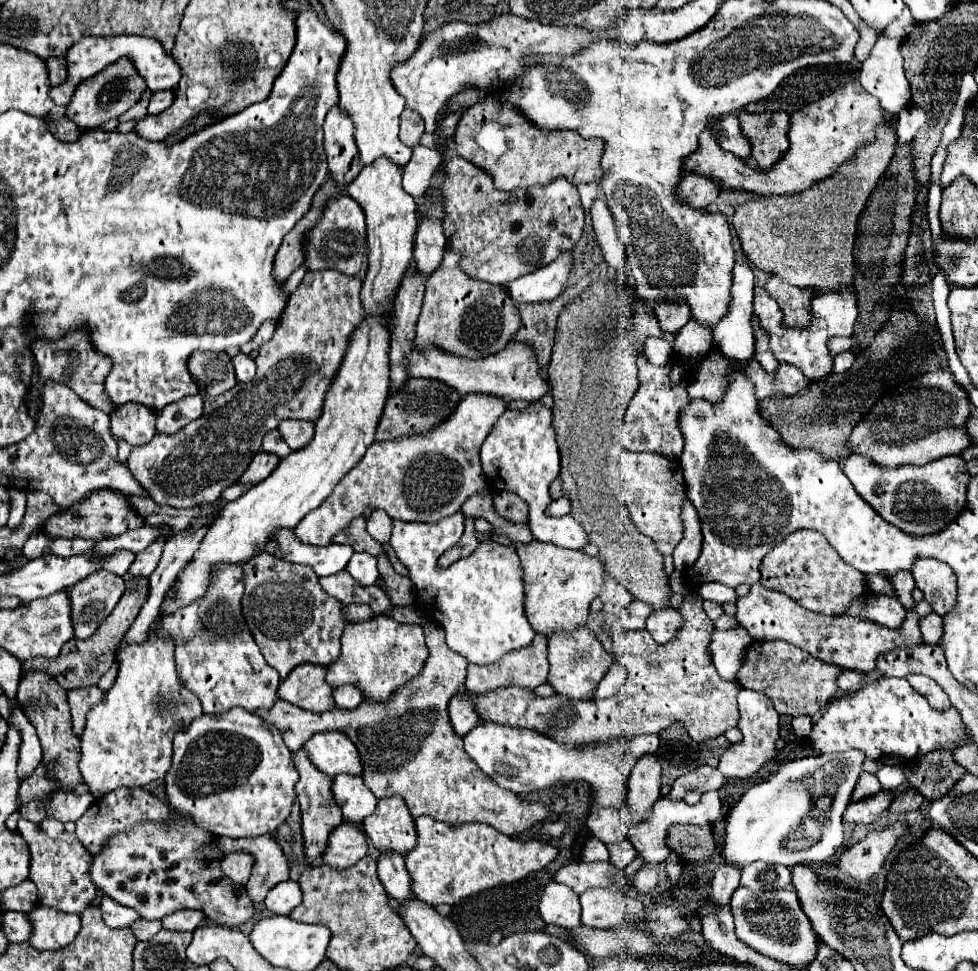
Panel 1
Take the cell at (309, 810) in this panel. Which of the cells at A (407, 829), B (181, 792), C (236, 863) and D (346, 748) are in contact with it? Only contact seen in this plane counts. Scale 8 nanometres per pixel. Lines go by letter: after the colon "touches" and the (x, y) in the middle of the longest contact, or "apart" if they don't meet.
A: apart
B: touches (298, 774)
C: apart
D: touches (315, 765)

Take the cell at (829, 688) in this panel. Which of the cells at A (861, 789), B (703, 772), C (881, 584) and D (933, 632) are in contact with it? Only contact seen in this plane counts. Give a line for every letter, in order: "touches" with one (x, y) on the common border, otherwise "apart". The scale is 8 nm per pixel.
A: apart
B: apart
C: apart
D: apart

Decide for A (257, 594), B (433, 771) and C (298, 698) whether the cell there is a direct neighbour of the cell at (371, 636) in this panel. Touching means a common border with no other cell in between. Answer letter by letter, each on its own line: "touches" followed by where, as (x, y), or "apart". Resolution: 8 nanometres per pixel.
A: touches (340, 645)
B: touches (412, 678)
C: touches (326, 680)

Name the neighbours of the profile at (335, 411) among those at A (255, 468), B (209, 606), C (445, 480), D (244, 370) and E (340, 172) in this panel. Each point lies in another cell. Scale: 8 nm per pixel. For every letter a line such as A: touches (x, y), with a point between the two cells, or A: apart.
A: touches (269, 475)
B: touches (207, 589)
C: touches (334, 488)
D: apart
E: touches (353, 179)

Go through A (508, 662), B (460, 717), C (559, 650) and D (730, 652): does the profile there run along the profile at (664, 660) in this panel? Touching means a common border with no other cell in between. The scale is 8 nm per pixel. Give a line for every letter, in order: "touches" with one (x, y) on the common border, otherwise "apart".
A: touches (497, 688)
B: touches (471, 704)
C: touches (573, 698)
D: touches (713, 663)

